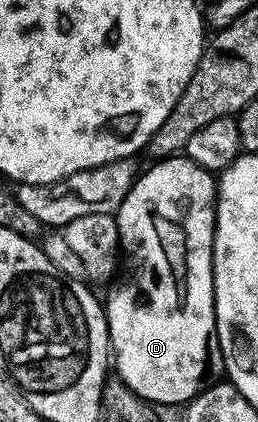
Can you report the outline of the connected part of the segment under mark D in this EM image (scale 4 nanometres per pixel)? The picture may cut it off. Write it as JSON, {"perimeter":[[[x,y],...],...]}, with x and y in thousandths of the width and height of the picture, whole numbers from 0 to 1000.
{"perimeter":[[[628,372],[609,379],[601,396],[581,396],[566,408],[539,412],[457,488],[450,517],[457,521],[457,562],[469,592],[481,597],[481,633],[492,633],[488,664],[426,699],[426,711],[407,711],[403,735],[411,765],[426,773],[426,820],[434,851],[450,863],[453,886],[488,908],[504,924],[535,938],[601,960],[628,955],[733,957],[736,948],[764,941],[802,917],[849,905],[868,889],[864,815],[845,808],[845,777],[829,761],[829,521],[837,517],[837,424],[818,408],[740,377],[717,372]]]}

